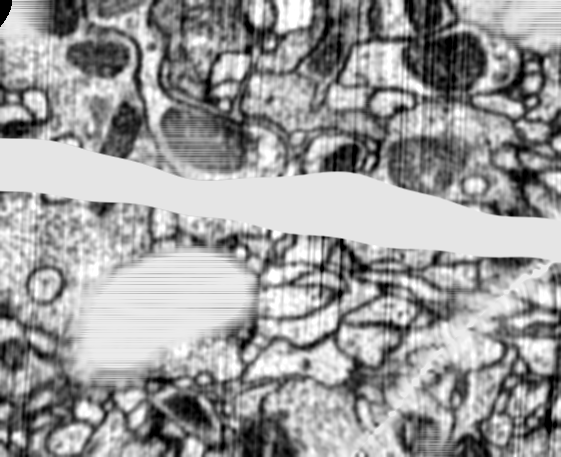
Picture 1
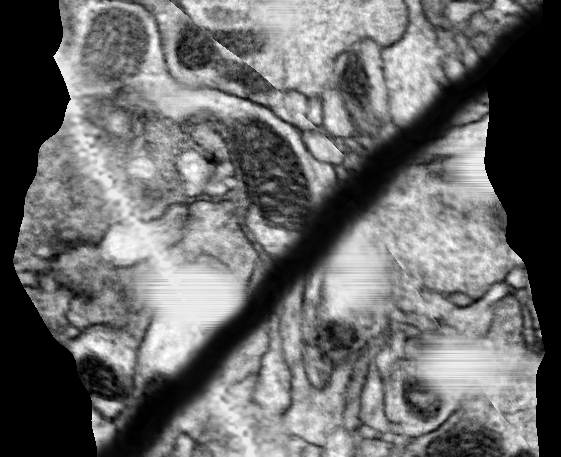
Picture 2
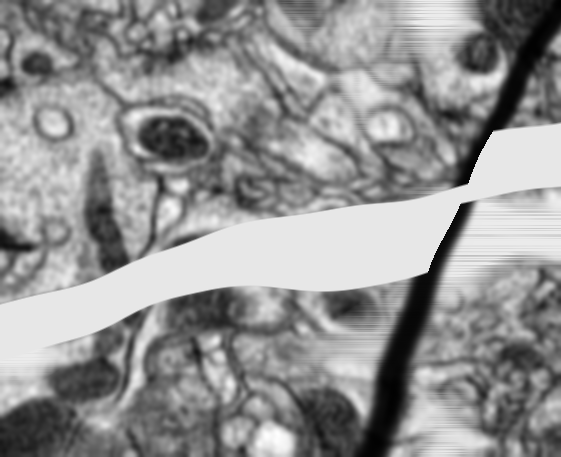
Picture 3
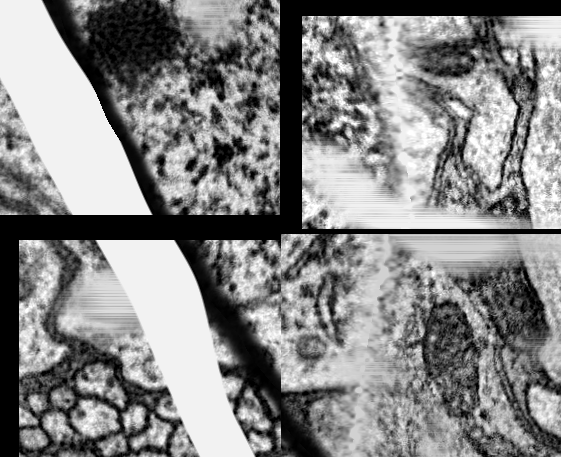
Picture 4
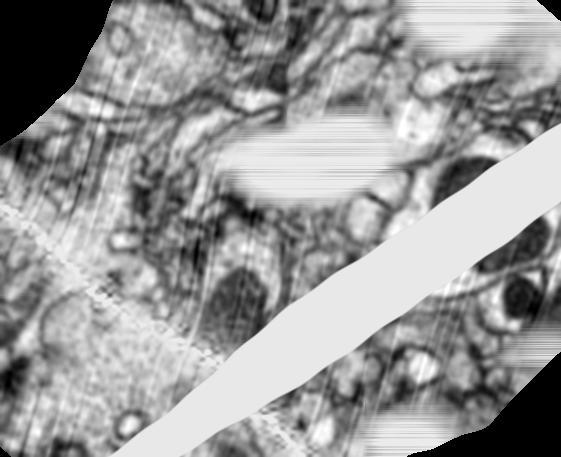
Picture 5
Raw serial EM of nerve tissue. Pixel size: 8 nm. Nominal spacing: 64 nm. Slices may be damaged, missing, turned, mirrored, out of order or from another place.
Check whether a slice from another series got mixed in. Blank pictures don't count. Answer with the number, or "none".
4

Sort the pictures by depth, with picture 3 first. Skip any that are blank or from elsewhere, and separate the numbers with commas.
3, 1, 2, 5

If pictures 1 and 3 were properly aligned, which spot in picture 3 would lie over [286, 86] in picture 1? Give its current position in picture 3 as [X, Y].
[281, 370]

